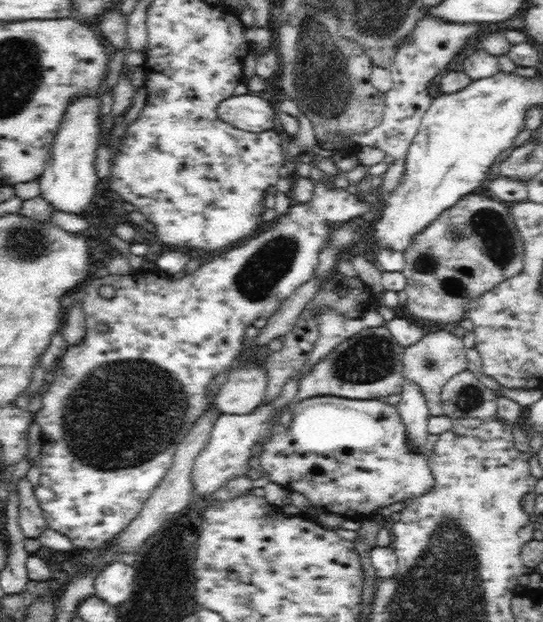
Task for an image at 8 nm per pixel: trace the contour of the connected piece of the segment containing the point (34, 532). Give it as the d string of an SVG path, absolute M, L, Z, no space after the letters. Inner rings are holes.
M23 477L17 484L17 493L19 496L17 521L21 526L21 531L26 538L38 538L48 525L35 497L32 484L26 477Z

